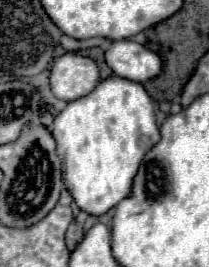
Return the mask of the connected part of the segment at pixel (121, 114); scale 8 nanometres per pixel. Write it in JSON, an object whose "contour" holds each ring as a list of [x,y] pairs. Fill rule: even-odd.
{"contour":[[[120,76],[100,80],[88,96],[68,102],[50,132],[58,144],[66,188],[74,202],[94,216],[106,214],[128,196],[144,154],[160,140],[152,98],[140,82]]]}

